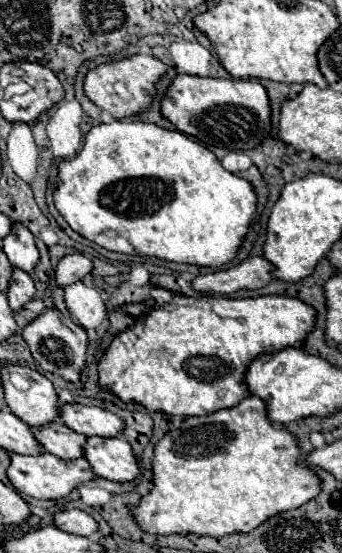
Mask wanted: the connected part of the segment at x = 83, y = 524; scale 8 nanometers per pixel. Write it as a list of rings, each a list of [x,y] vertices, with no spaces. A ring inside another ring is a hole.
[[[67,509],[67,511],[55,513],[53,523],[65,533],[73,533],[73,535],[81,535],[81,537],[89,537],[97,531],[95,519],[79,509]]]

